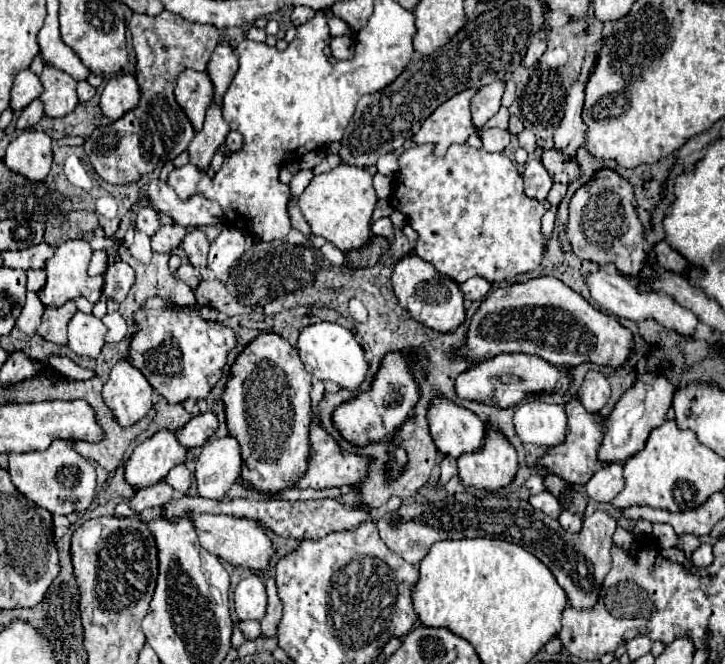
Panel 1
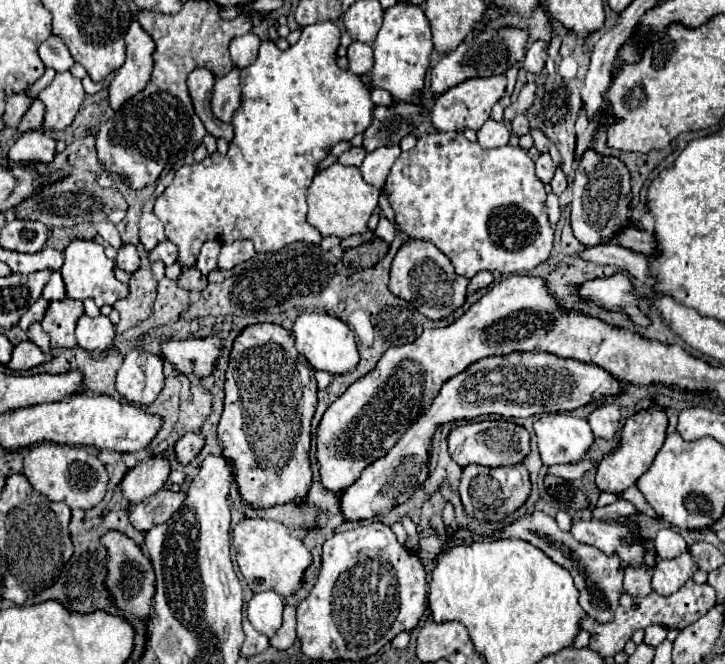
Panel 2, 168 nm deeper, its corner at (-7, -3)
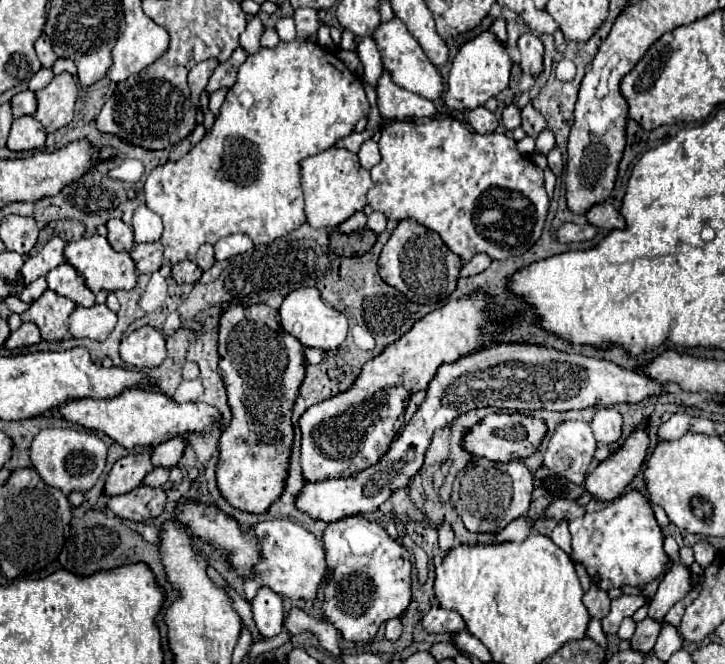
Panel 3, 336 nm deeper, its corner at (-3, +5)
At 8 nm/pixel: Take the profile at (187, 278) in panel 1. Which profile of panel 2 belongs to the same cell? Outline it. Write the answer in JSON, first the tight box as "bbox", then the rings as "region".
{"bbox":[177,266,207,290],"region":[[[193,266],[193,268],[185,268],[177,280],[177,284],[185,290],[205,290],[207,286],[207,278]]]}

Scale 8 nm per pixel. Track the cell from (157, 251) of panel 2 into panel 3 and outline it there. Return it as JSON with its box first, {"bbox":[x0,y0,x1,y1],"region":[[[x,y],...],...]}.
{"bbox":[131,242,163,274],"region":[[[147,242],[147,244],[137,244],[131,252],[131,258],[137,266],[137,272],[141,274],[153,274],[161,268],[163,262],[163,246],[161,242]]]}

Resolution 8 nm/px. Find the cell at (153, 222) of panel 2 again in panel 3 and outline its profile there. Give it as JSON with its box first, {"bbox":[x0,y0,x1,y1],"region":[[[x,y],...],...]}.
{"bbox":[133,204,163,242],"region":[[[141,204],[135,214],[133,214],[133,232],[135,232],[135,242],[155,242],[161,238],[163,232],[163,222],[161,216],[149,210],[145,204]]]}

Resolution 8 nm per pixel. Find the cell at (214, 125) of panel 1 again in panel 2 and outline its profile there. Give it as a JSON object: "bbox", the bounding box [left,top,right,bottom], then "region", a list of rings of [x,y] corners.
{"bbox":[211,66,241,122],"region":[[[235,66],[227,76],[217,78],[217,84],[213,88],[213,98],[211,98],[211,110],[219,120],[231,122],[233,112],[239,108],[239,104],[241,104],[239,68]]]}

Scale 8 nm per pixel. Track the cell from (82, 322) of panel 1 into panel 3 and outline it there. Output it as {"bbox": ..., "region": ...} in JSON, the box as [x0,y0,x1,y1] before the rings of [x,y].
{"bbox":[69,304,117,342],"region":[[[95,304],[91,308],[77,306],[69,316],[69,332],[73,338],[89,338],[103,342],[115,328],[117,314],[105,304]]]}

